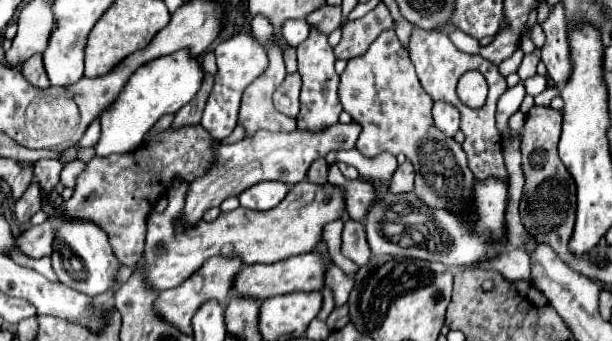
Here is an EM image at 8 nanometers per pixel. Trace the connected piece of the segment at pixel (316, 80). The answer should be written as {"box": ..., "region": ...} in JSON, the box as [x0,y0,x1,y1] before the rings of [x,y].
{"box":[297,29,343,131],"region":[[[311,29],[309,37],[297,47],[297,61],[299,61],[299,75],[301,75],[302,87],[300,93],[300,111],[297,115],[297,129],[299,131],[323,131],[325,127],[331,127],[339,121],[339,115],[343,111],[337,87],[339,87],[339,75],[335,73],[335,55],[331,45],[327,43],[325,35],[319,35],[315,29]]]}

